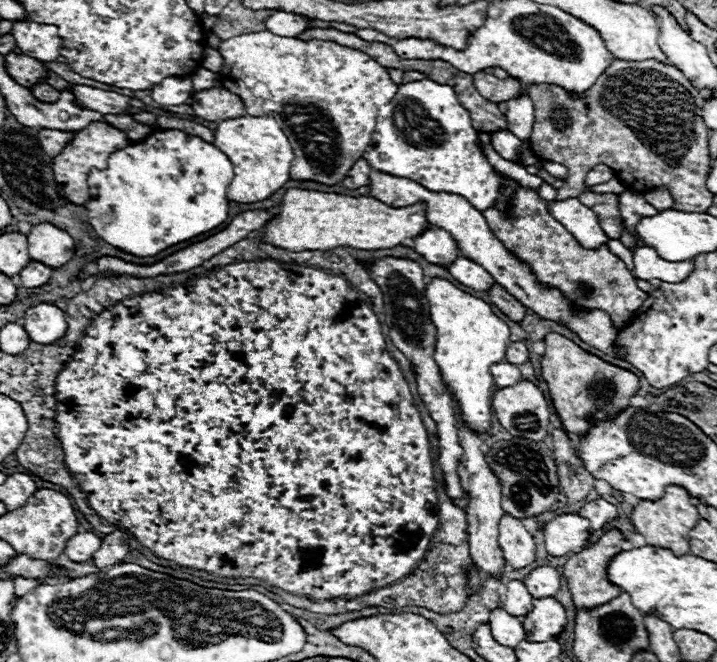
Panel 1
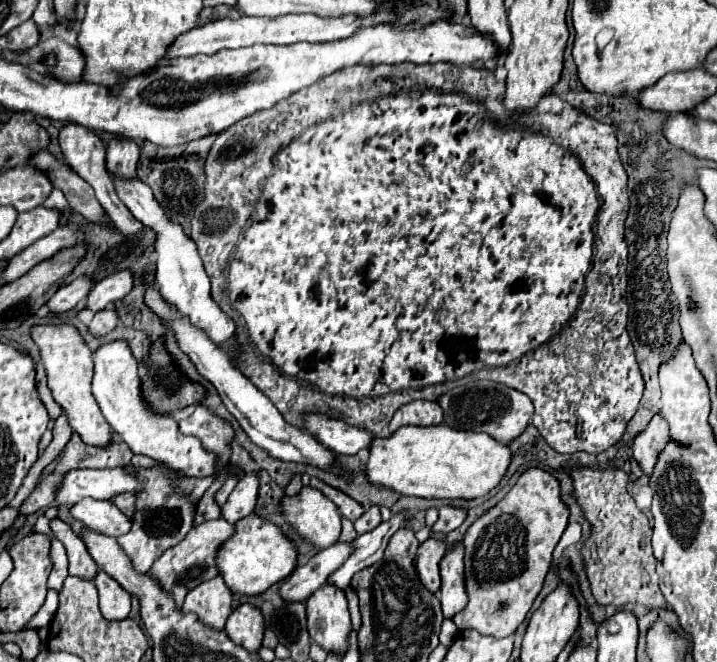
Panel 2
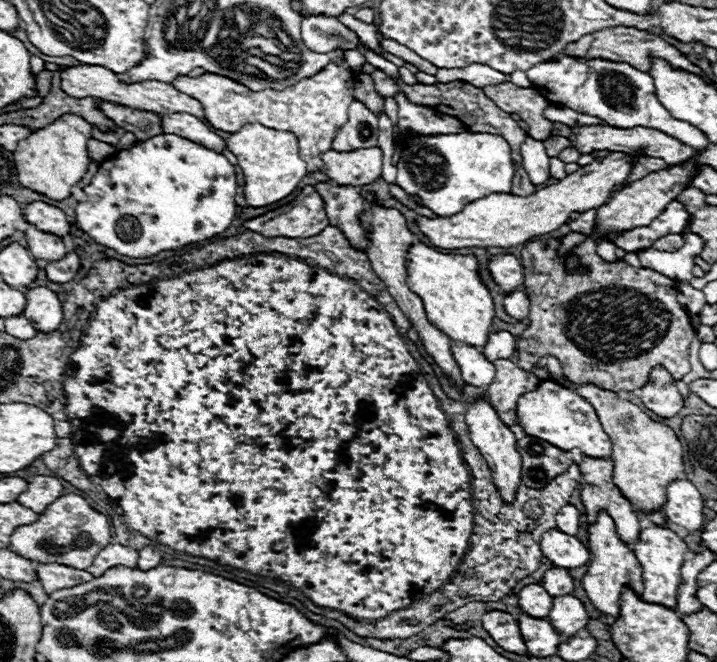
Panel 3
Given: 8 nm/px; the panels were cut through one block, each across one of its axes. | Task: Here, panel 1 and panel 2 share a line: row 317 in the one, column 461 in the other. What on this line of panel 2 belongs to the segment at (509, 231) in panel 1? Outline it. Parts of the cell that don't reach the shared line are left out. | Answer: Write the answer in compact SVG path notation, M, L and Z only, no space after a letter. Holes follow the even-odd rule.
M528 468L520 474L512 490L466 530L464 564L468 604L452 618L458 630L478 630L482 636L492 638L506 638L514 634L542 590L544 578L552 566L552 552L568 526L568 516L570 510L560 498L560 482L550 472L542 468Z

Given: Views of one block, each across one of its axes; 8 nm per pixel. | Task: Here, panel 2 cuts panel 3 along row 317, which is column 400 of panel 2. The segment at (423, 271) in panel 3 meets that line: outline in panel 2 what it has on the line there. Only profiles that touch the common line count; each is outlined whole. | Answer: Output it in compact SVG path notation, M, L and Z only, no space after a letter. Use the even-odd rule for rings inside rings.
M402 426L388 438L372 438L366 478L404 496L422 498L478 498L490 492L510 464L508 446L484 432L438 426Z

